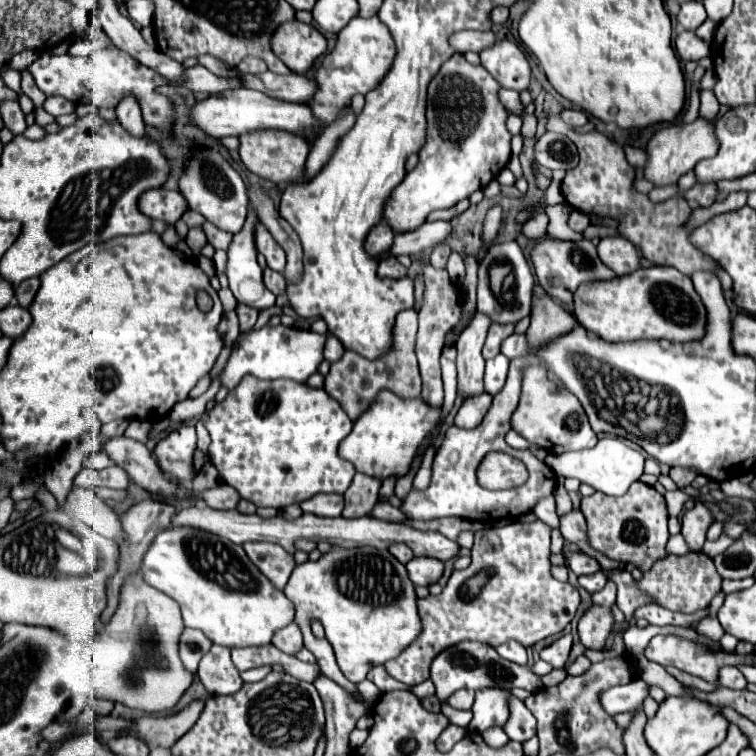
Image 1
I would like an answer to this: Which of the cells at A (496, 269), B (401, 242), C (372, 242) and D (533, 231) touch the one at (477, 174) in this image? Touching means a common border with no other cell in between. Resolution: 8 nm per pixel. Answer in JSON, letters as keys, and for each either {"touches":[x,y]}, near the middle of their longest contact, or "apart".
{"A":"apart","B":{"touches":[411,229]},"C":{"touches":[389,225]},"D":"apart"}

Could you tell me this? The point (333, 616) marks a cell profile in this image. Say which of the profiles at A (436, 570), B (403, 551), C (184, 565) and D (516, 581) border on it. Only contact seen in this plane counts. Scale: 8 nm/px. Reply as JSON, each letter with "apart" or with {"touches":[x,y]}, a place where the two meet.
{"A":{"touches":[408,575]},"B":{"touches":[394,557]},"C":{"touches":[291,602]},"D":{"touches":[414,638]}}

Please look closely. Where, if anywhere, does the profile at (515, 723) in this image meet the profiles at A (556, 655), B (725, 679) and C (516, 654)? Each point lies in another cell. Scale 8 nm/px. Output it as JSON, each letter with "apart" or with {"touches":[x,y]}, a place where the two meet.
{"A":"apart","B":"apart","C":"apart"}

